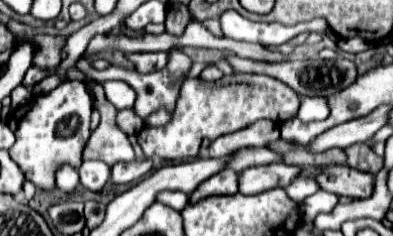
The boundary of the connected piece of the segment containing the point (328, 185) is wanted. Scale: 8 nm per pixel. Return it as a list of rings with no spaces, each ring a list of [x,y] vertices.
[[[324,166],[316,168],[318,184],[326,192],[348,198],[370,198],[374,186],[374,174],[354,170],[350,166]]]

